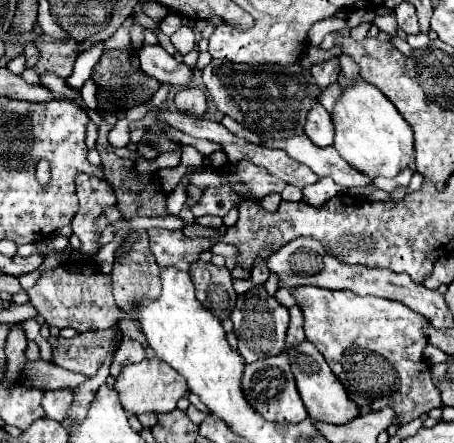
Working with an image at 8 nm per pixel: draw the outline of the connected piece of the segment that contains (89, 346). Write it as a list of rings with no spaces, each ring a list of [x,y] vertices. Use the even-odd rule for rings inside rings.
[[[113,329],[107,331],[89,331],[75,335],[73,339],[49,337],[47,339],[53,349],[53,361],[75,373],[95,375],[103,361],[113,353]]]

